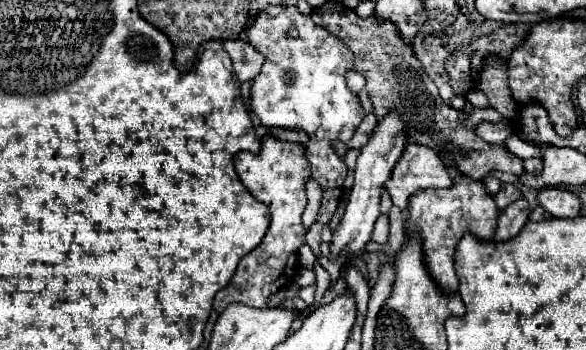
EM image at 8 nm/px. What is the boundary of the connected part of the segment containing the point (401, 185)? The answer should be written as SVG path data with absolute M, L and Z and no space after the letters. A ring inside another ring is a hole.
M408 143L396 161L388 183L384 185L392 197L392 203L406 209L408 197L418 189L450 187L452 179L436 151L424 145Z

